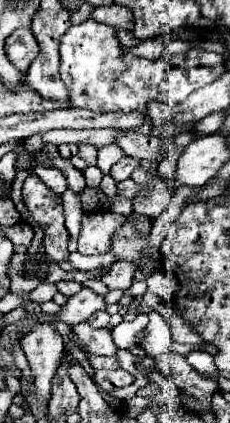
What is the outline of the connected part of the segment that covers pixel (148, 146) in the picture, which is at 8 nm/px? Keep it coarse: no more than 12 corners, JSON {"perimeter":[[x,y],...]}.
{"perimeter":[[124,131],[114,139],[134,159],[160,161],[160,139]]}

